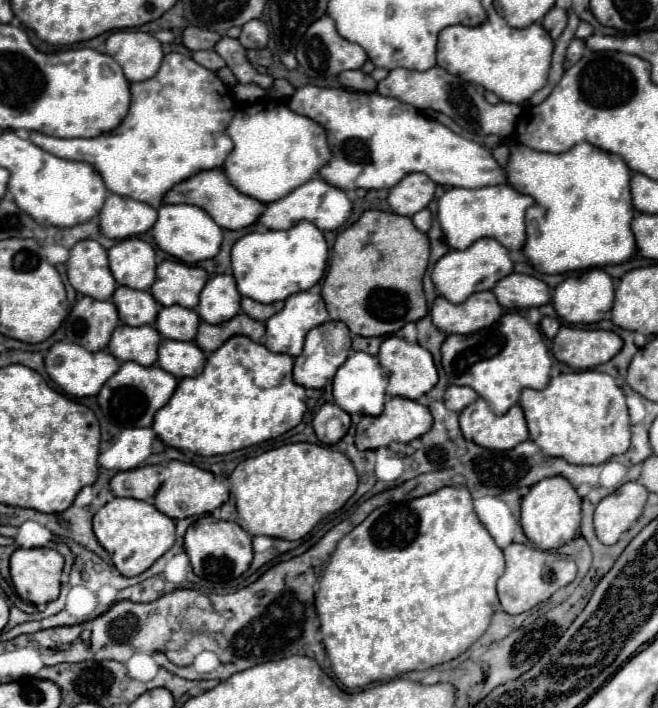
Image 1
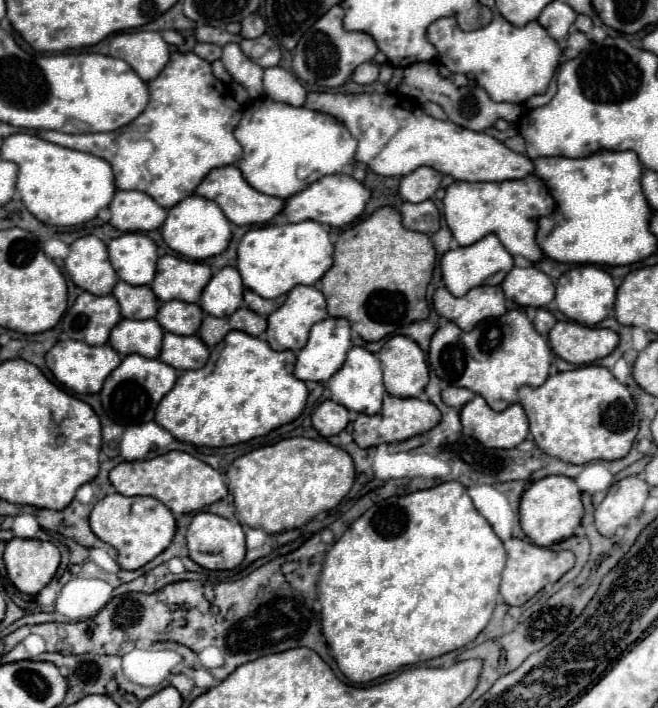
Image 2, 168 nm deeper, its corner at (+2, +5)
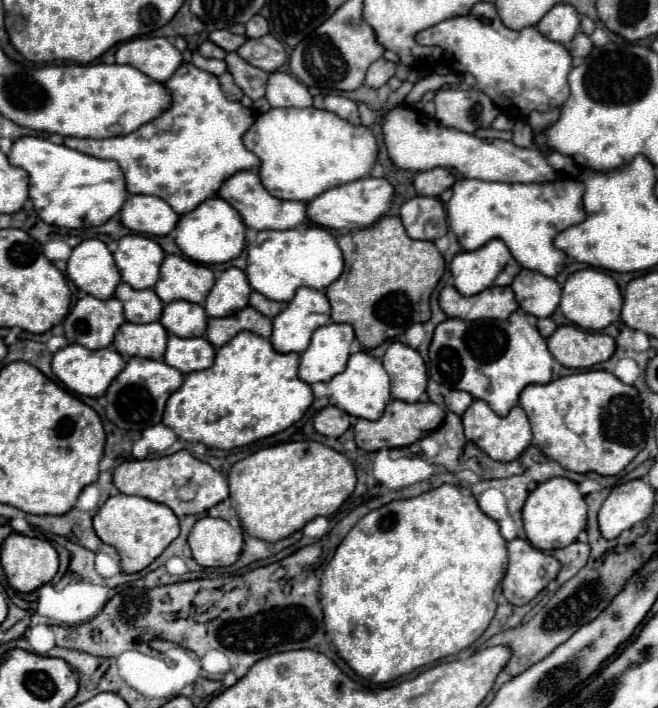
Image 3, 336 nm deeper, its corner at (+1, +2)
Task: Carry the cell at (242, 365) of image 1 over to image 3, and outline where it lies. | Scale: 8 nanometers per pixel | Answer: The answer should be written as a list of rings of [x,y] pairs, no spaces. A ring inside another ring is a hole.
[[[240,332],[238,336],[234,336],[234,340],[230,340],[216,352],[216,362],[208,370],[192,372],[184,378],[184,384],[178,388],[178,392],[174,392],[166,402],[162,422],[172,428],[182,440],[202,442],[208,448],[220,450],[232,450],[278,434],[298,422],[314,402],[310,386],[298,378],[298,360],[300,356],[294,352],[274,352],[270,340],[266,338],[260,338],[252,332]]]

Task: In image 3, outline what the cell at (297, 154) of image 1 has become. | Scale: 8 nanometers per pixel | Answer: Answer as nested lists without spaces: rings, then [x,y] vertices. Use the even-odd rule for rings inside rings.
[[[270,108],[242,136],[244,146],[260,158],[258,176],[278,200],[308,202],[328,188],[366,178],[376,162],[376,138],[366,126],[352,126],[318,108]]]

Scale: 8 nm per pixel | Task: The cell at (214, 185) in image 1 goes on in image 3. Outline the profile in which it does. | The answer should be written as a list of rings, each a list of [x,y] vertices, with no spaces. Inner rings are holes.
[[[242,170],[226,178],[222,182],[222,188],[218,190],[218,196],[226,200],[230,206],[234,206],[238,214],[242,216],[242,222],[254,230],[270,230],[270,228],[286,230],[286,228],[296,228],[306,222],[306,202],[284,202],[270,196],[266,188],[262,186],[256,170]]]

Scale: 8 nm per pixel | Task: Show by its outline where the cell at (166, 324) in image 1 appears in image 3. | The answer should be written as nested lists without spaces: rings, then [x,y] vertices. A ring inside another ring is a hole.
[[[176,300],[164,306],[160,324],[170,334],[176,334],[180,338],[194,338],[194,336],[204,336],[208,316],[200,304]]]

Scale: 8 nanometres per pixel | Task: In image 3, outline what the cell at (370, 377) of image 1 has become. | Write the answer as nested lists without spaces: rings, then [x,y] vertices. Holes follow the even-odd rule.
[[[366,352],[352,354],[346,370],[328,382],[328,390],[330,390],[330,400],[334,406],[342,408],[350,416],[366,418],[366,420],[378,420],[378,416],[382,416],[382,408],[392,400],[390,380],[386,376],[382,362],[378,358],[372,358]]]

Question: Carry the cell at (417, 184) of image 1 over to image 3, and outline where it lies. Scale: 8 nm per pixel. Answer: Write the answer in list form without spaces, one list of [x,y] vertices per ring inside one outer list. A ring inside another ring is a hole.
[[[434,168],[430,172],[418,172],[414,178],[416,194],[420,196],[440,196],[454,184],[454,176],[446,168]]]

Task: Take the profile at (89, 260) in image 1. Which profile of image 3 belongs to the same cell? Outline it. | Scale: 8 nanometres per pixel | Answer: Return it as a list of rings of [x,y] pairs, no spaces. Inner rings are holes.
[[[84,240],[68,258],[68,278],[86,294],[108,300],[120,282],[114,258],[102,240]]]

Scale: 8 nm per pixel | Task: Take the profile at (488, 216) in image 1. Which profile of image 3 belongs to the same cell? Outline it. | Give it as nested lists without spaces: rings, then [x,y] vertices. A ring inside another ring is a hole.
[[[568,176],[542,184],[456,180],[452,186],[452,198],[446,204],[448,222],[462,250],[476,250],[488,240],[500,238],[520,266],[542,272],[544,276],[556,276],[564,266],[566,254],[554,248],[552,242],[560,230],[586,218],[582,208],[582,190],[582,184]]]

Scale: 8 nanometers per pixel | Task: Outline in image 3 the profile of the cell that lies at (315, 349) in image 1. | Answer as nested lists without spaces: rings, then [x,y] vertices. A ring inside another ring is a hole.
[[[330,322],[312,334],[310,346],[300,354],[298,378],[306,384],[328,382],[332,376],[344,372],[354,330],[350,324]]]

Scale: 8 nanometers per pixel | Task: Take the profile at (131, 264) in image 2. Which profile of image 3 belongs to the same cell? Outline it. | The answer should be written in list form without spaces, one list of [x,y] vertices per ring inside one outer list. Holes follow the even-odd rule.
[[[128,234],[120,238],[114,260],[120,270],[122,282],[142,290],[152,288],[158,282],[158,270],[164,260],[164,252],[152,238]]]

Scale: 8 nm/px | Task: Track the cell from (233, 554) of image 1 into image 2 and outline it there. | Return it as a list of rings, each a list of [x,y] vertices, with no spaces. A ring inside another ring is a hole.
[[[197,513],[187,529],[189,557],[205,569],[235,569],[245,557],[245,533],[235,519],[225,519],[213,513]]]

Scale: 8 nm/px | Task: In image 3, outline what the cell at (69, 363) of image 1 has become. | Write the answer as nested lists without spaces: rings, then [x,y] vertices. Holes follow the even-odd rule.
[[[68,344],[60,348],[52,358],[52,372],[56,374],[56,378],[62,380],[68,390],[80,396],[90,396],[90,398],[102,396],[106,388],[110,386],[110,382],[114,380],[114,376],[118,376],[118,372],[122,372],[124,366],[126,366],[126,358],[114,352],[112,346],[100,348],[98,352],[90,352],[88,348],[82,348],[80,344]]]

